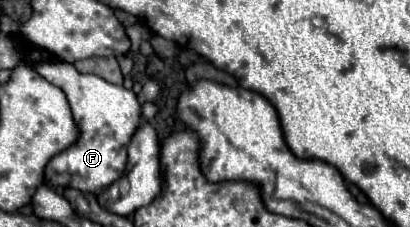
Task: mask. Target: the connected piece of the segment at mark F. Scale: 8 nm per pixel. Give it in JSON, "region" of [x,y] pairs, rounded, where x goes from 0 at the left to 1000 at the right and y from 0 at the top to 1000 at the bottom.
{"region":[[[115,269],[85,286],[90,322],[105,330],[120,366],[139,374],[168,436],[178,524],[198,577],[193,621],[163,665],[134,683],[110,736],[110,806],[168,815],[178,780],[178,833],[241,859],[261,815],[285,797],[310,718],[310,630],[329,568],[339,559],[339,445],[324,401],[276,374],[227,322],[193,322],[173,278],[159,269]]]}

